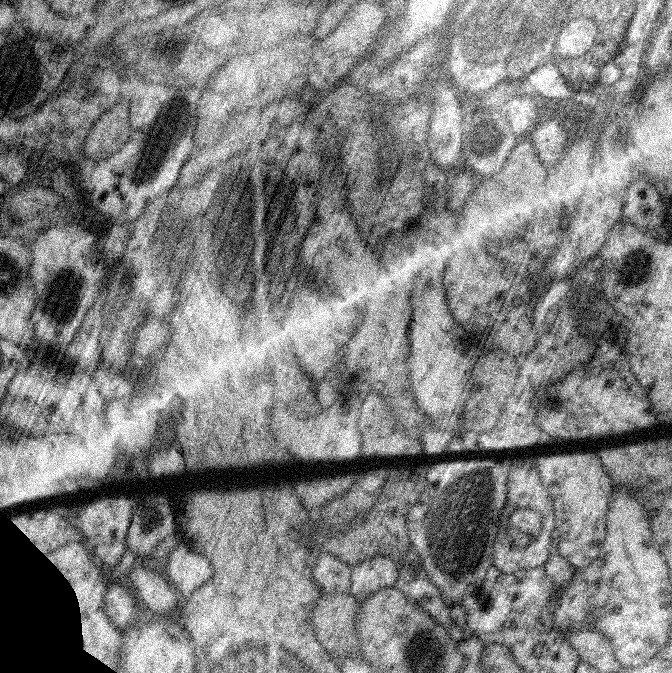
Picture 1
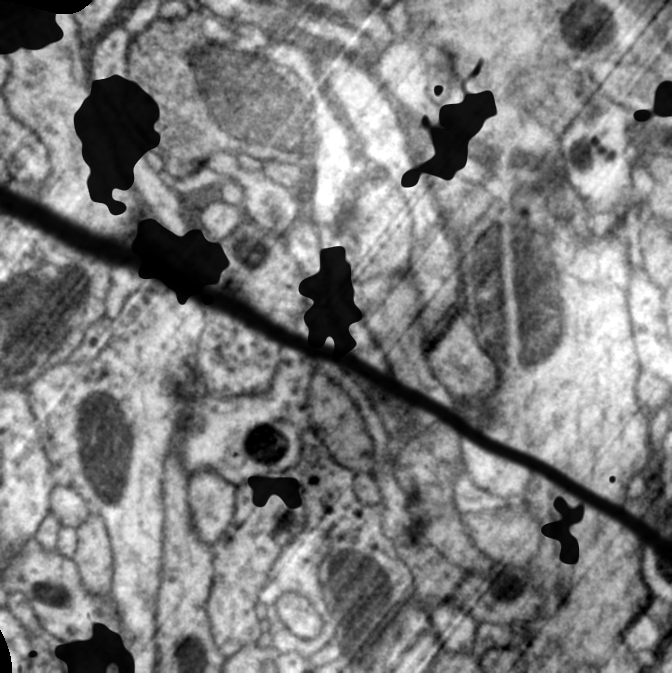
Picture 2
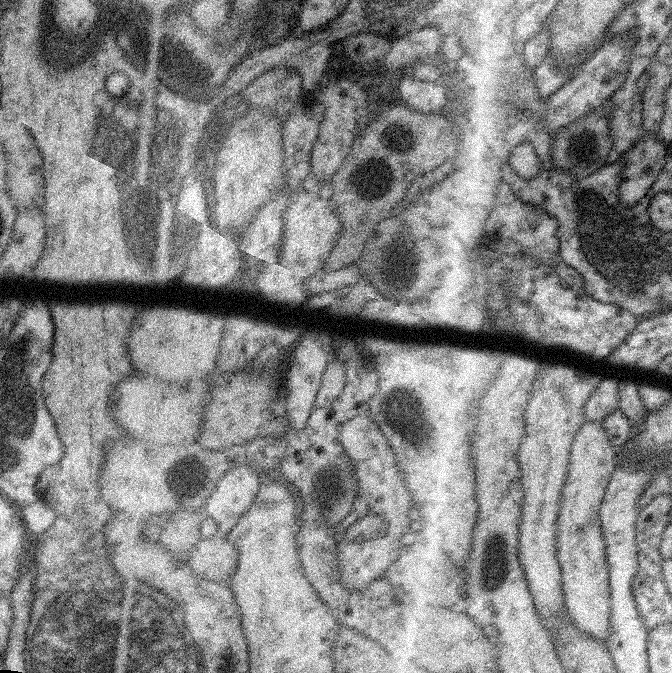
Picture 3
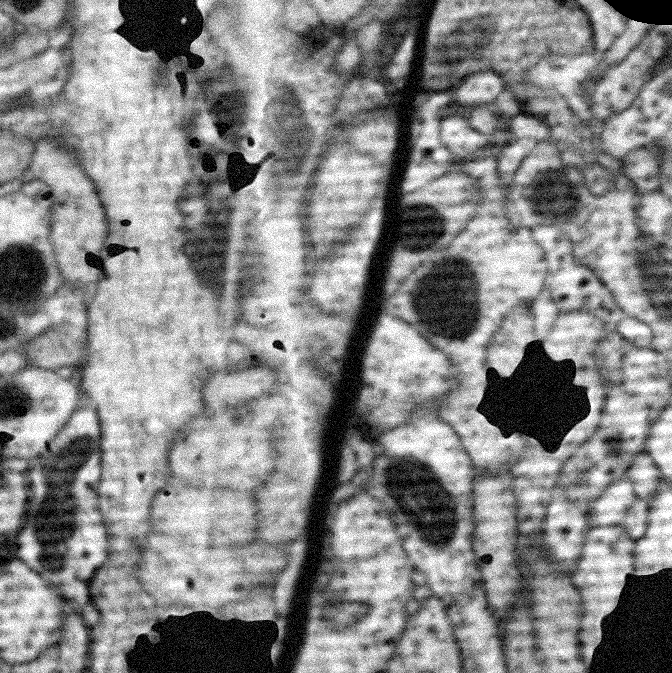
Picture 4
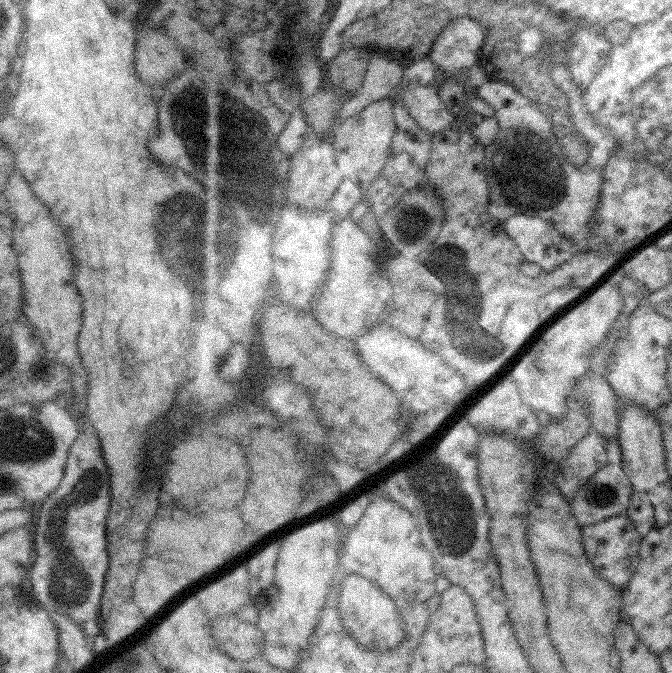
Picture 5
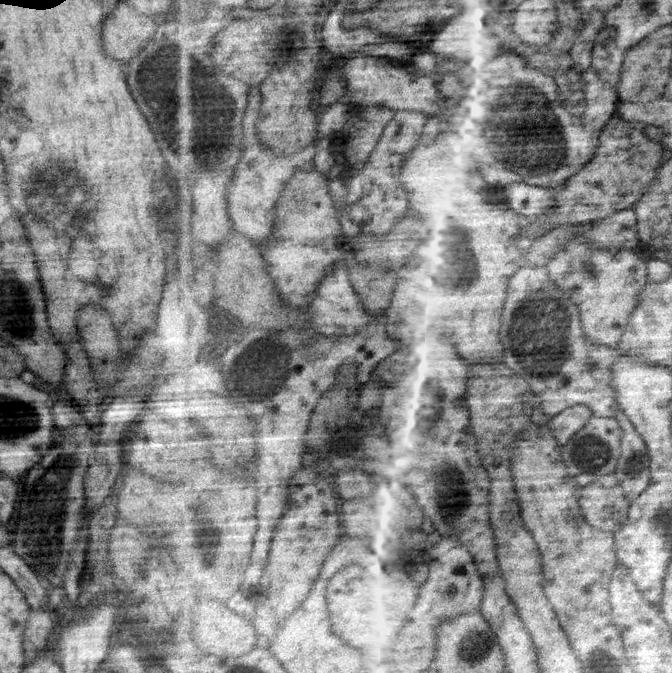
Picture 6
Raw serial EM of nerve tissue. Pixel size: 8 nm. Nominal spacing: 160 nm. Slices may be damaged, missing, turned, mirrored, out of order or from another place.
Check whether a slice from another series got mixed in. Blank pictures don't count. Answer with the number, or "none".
none

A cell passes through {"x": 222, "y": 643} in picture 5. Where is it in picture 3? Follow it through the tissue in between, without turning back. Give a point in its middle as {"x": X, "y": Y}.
{"x": 217, "y": 559}

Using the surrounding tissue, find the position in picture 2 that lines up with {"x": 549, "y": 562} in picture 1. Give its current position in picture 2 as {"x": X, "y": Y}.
{"x": 273, "y": 639}

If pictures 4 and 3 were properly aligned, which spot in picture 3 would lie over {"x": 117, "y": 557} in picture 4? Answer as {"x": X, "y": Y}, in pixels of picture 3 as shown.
{"x": 61, "y": 452}

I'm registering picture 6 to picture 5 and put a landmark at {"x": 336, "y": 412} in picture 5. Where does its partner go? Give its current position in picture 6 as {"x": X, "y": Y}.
{"x": 311, "y": 379}

